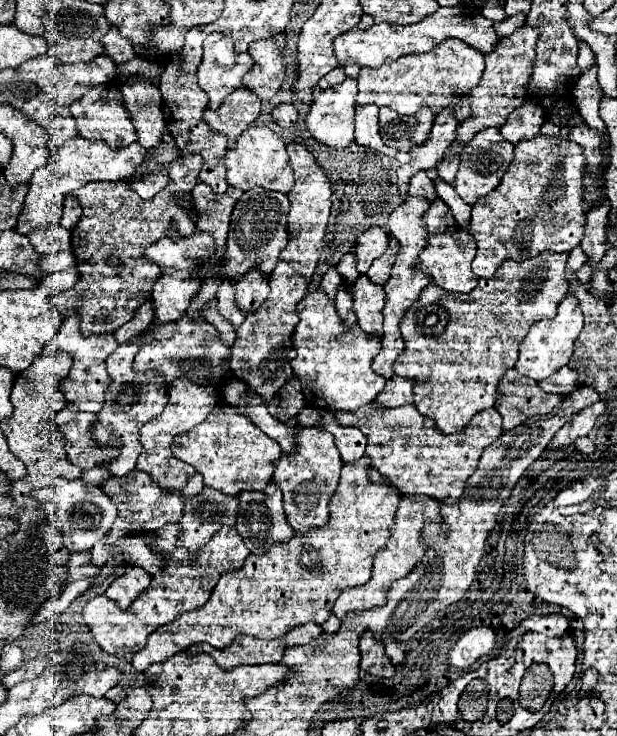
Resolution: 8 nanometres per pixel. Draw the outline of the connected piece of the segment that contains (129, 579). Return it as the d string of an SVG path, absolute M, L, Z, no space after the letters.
M129 566L123 576L117 576L111 586L107 588L105 596L117 602L121 610L127 610L133 600L141 596L143 590L147 590L151 584L151 574L147 574L143 568Z

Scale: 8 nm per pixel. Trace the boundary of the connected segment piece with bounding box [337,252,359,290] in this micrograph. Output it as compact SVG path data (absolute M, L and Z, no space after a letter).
M349 252L349 254L343 256L343 260L341 260L339 266L337 266L337 272L339 272L341 278L343 278L341 284L343 284L347 290L351 290L351 286L353 286L355 280L359 278L359 272L357 272L355 262L353 262L353 252Z

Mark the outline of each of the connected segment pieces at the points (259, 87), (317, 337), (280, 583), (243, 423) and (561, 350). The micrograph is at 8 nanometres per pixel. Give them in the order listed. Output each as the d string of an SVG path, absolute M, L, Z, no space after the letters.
M257 40L249 46L249 54L255 60L253 68L245 74L243 86L253 90L261 100L269 100L281 88L285 80L285 56L273 40Z
M319 288L305 294L305 298L297 304L297 316L299 324L293 332L297 358L291 366L293 374L301 382L307 406L355 412L357 408L373 402L385 388L385 380L371 370L371 362L381 350L381 340L361 334L361 328L345 330L335 304L329 302Z
M369 456L345 464L337 492L331 498L329 526L309 530L309 534L295 534L287 544L273 546L261 558L251 554L241 570L223 574L201 610L181 614L181 618L175 618L169 626L161 626L149 636L145 648L131 660L133 668L145 672L151 664L163 662L193 644L207 642L223 650L237 636L273 640L307 622L321 626L333 614L333 604L341 590L369 582L373 558L377 550L385 548L391 536L389 528L395 522L401 494L393 486L371 482L369 468Z
M228 404L221 405L219 410L211 414L211 418L201 422L201 426L195 426L193 430L179 434L173 440L171 450L179 460L187 462L203 476L205 486L213 486L215 490L221 490L229 496L239 496L239 492L245 492L245 490L263 490L271 482L273 464L281 458L281 448L277 446L277 442L261 434L261 430L257 430L253 422L249 422L247 418L241 418L241 414L237 413L235 407Z
M569 294L565 298L565 302L561 302L559 312L553 320L541 320L531 326L529 334L525 336L525 340L519 346L519 360L515 364L515 370L537 382L549 378L553 372L557 372L559 368L563 368L569 362L569 358L573 354L573 342L579 336L581 328L583 328L583 314L581 314L579 302L573 298L573 294Z

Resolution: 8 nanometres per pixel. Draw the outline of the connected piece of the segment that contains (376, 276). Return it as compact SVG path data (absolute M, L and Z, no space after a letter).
M389 238L389 248L387 248L387 252L383 252L383 256L375 258L373 264L371 264L371 268L367 270L367 276L371 278L371 282L375 282L375 284L379 284L379 286L385 286L385 284L387 284L387 280L389 280L389 276L391 276L389 268L393 266L393 262L395 262L395 258L397 258L397 252L399 252L397 240L395 240L395 238Z

